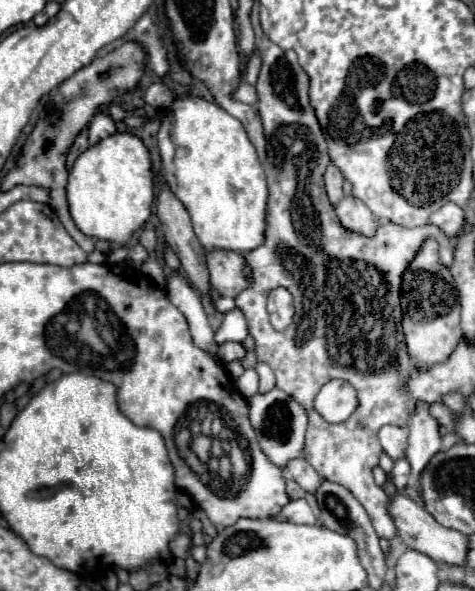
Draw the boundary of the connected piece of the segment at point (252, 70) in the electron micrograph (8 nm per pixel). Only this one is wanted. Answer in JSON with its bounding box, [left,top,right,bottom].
[244,53,260,85]

